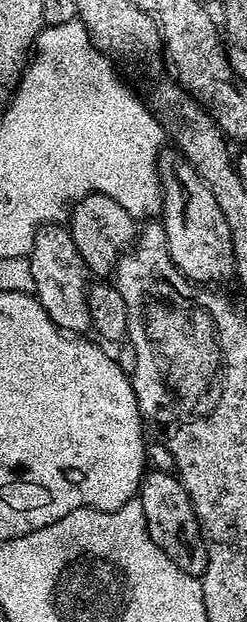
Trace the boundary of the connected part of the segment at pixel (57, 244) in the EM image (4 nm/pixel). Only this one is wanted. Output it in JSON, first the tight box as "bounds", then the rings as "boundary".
{"bounds":[27,223,93,333],"boundary":[[[46,223],[36,230],[32,254],[27,256],[30,270],[34,273],[34,292],[36,299],[46,309],[46,313],[61,331],[65,333],[84,333],[93,326],[88,308],[88,288],[90,272],[74,245],[74,237],[67,226],[60,223]]]}

